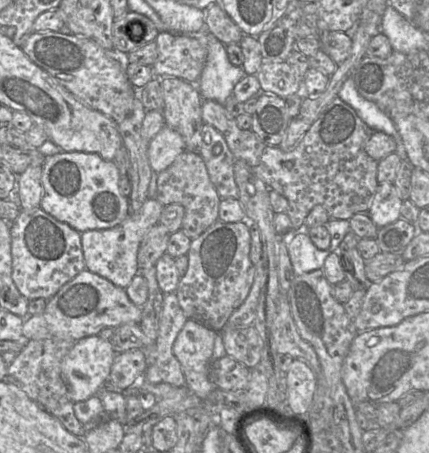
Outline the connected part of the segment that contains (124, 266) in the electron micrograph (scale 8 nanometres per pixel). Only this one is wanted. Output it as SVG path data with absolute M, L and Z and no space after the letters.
M148 198L138 213L129 214L119 225L101 230L87 230L81 233L81 245L85 269L98 274L114 285L126 288L139 273L137 253L140 242L147 231L158 224L164 206Z

